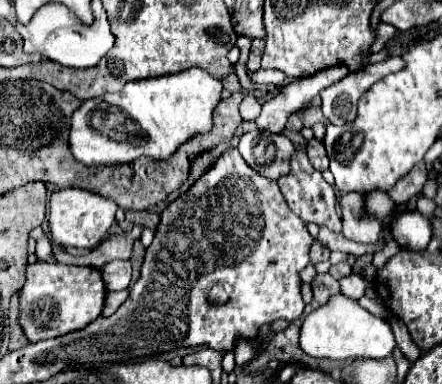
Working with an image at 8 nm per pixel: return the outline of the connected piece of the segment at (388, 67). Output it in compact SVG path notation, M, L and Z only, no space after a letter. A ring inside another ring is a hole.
M390 57L384 63L372 63L358 73L348 73L338 83L320 91L322 97L322 113L334 125L346 125L356 119L356 105L360 95L372 87L372 83L380 81L384 75L396 73L404 69L402 57Z

